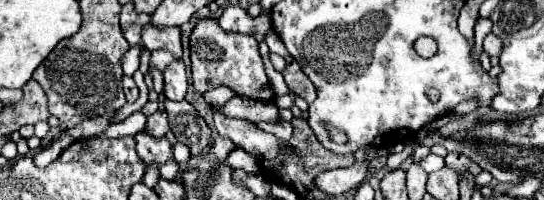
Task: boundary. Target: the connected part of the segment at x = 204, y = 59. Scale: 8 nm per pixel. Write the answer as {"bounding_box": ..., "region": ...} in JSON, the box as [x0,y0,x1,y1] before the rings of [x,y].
{"bounding_box":[190,18,274,102],"region":[[[202,18],[192,28],[190,34],[190,58],[192,58],[192,84],[198,92],[208,92],[216,86],[228,86],[238,96],[274,102],[274,92],[266,80],[262,56],[258,50],[258,42],[250,34],[228,34],[224,32],[214,18]]]}

